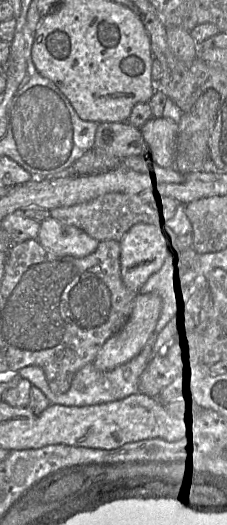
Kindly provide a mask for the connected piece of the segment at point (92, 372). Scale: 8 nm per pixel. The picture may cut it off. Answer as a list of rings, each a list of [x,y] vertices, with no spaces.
[[[154,331],[152,337],[137,356],[113,370],[100,371],[94,366],[93,362],[85,365],[75,374],[69,390],[65,393],[54,393],[49,387],[44,371],[38,366],[24,367],[18,374],[21,378],[27,379],[32,385],[39,388],[51,404],[87,406],[120,400],[139,392],[139,382],[142,374],[150,362],[157,355],[160,355],[160,349],[156,347],[159,335],[160,333]]]

